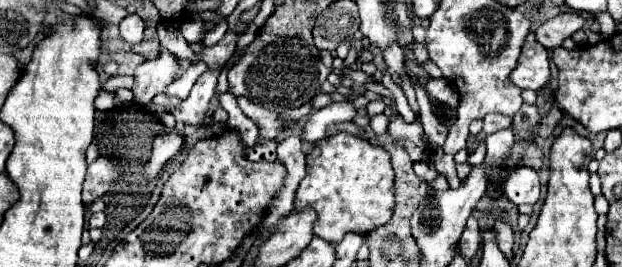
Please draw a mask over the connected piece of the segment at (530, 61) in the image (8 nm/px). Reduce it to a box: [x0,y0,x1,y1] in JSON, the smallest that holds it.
[511,44,549,90]

